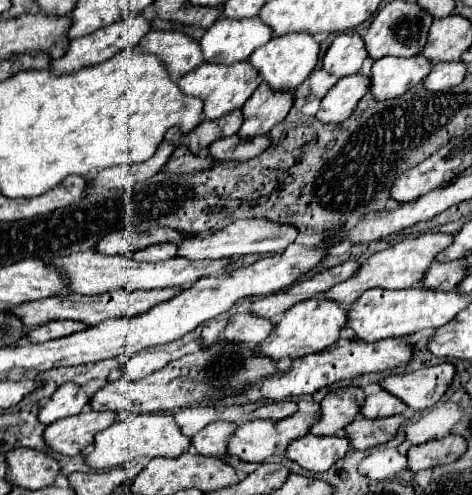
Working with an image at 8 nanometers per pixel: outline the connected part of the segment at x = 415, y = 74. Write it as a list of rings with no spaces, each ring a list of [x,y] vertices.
[[[421,54],[411,58],[385,56],[373,62],[369,74],[369,92],[377,102],[397,98],[421,82],[429,74],[431,64]]]

